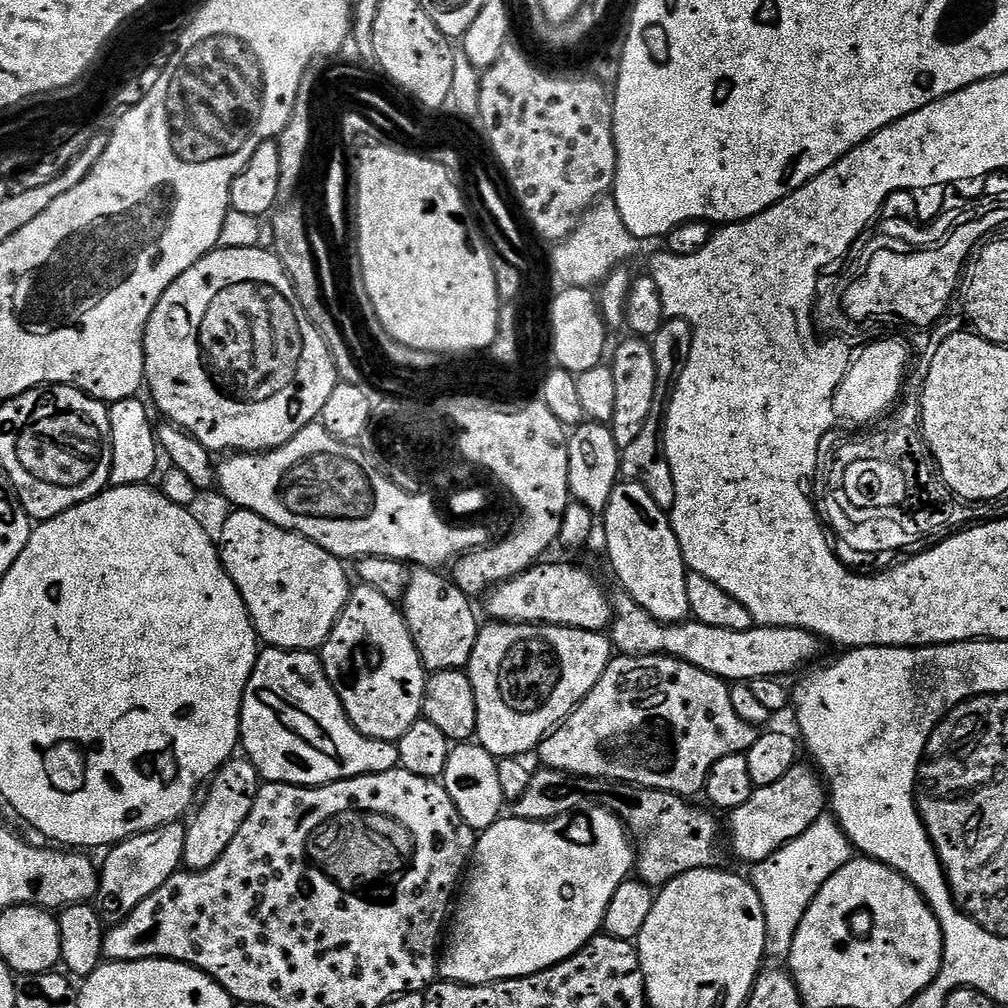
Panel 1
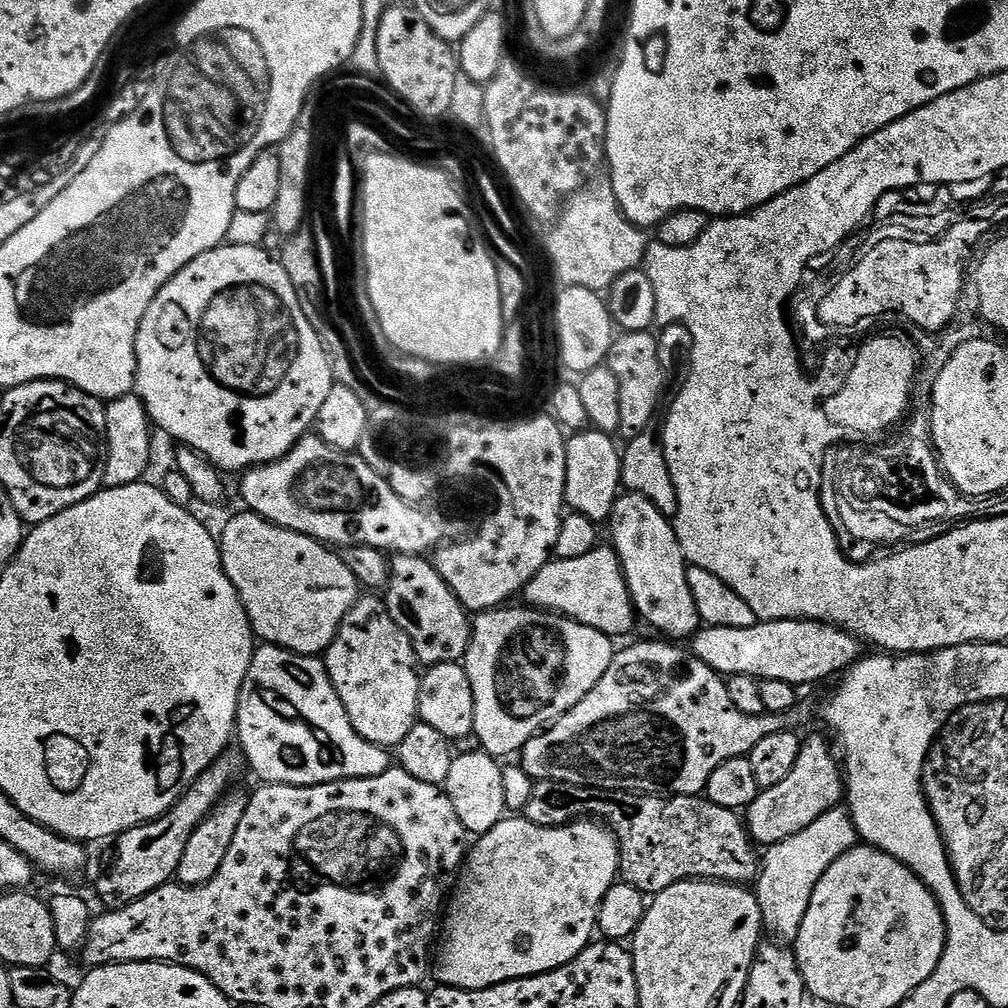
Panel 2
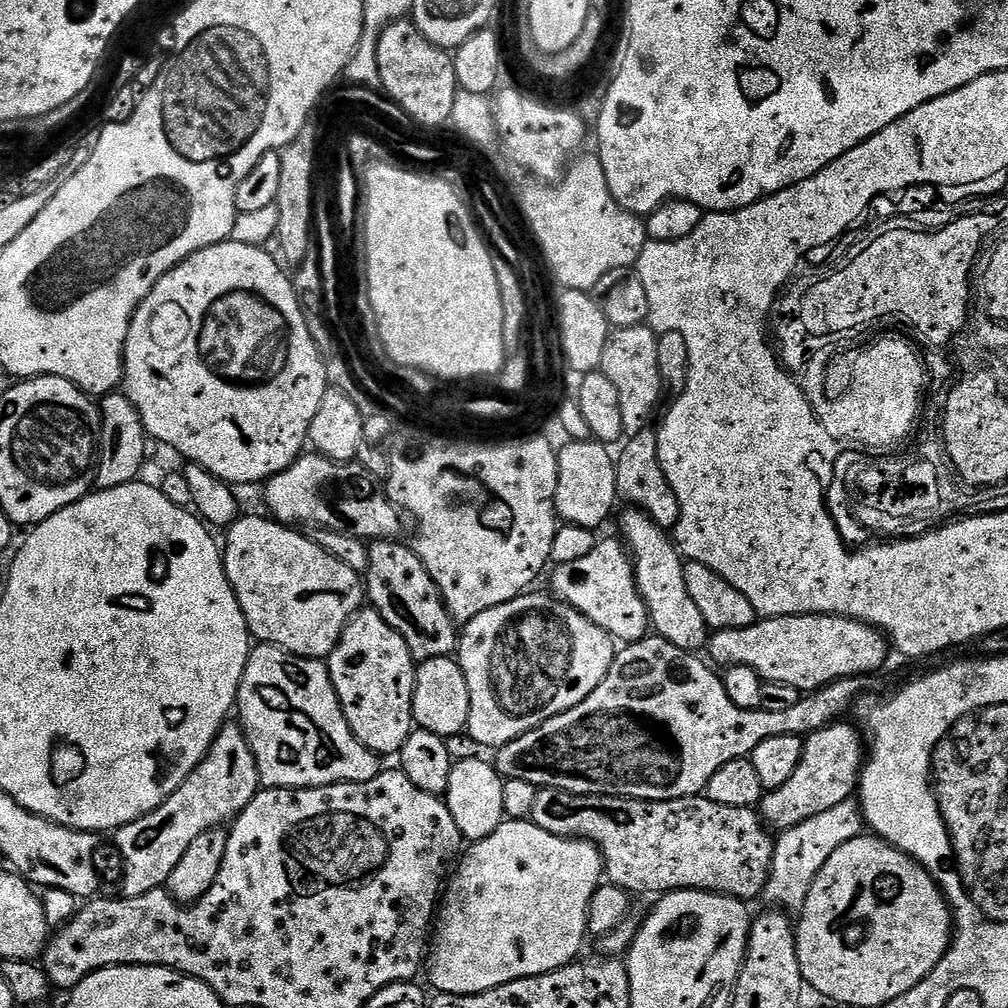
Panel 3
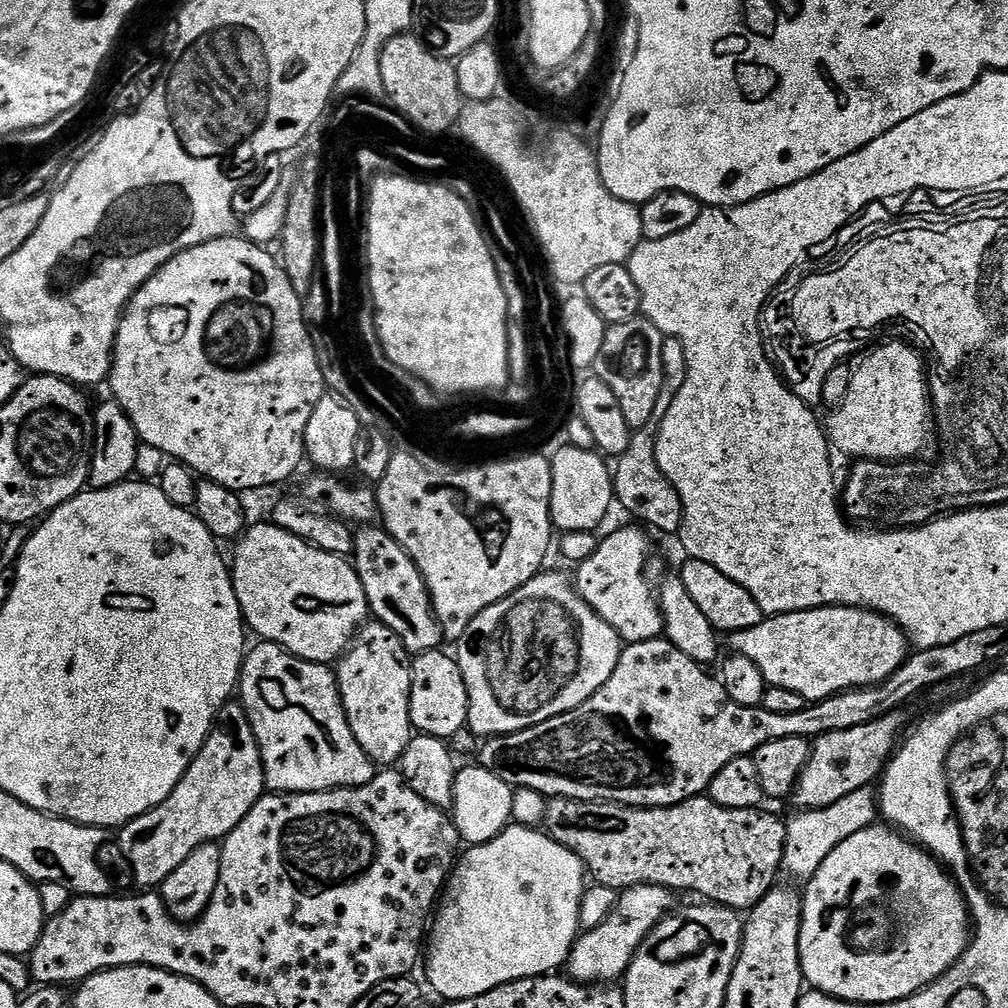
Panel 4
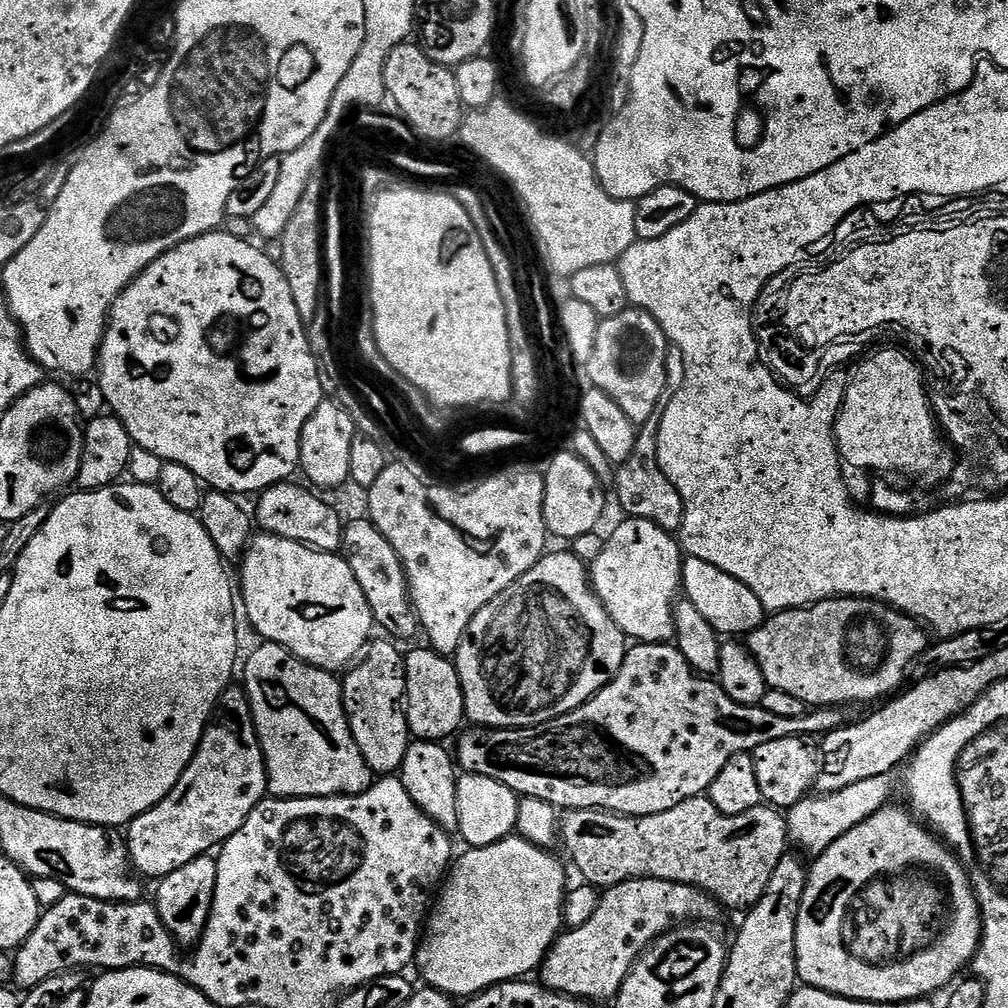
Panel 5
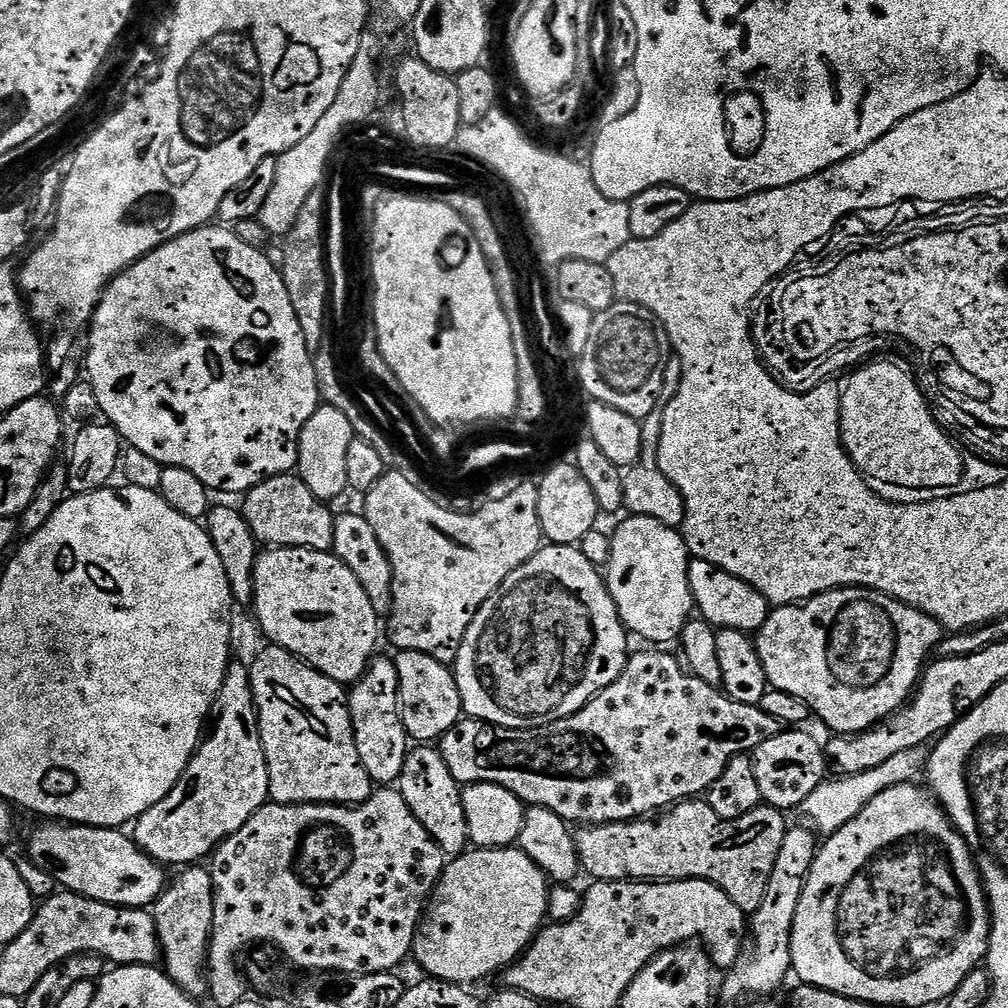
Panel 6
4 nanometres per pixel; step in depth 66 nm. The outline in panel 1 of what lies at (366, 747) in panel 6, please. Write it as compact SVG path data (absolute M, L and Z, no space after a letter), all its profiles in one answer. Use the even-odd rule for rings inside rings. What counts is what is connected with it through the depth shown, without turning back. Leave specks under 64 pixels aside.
M368 584L351 589L346 606L336 620L328 641L322 649L324 673L334 686L350 722L362 734L375 740L398 742L414 722L421 719L424 710L424 682L426 673L420 661L414 638L404 621L403 611Z

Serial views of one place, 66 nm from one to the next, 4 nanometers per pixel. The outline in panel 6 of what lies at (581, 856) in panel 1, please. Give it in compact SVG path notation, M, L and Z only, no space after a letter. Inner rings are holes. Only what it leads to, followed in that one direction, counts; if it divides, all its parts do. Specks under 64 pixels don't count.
M509 846L506 848L476 848L475 850L465 851L464 855L455 857L445 867L444 875L440 877L439 884L436 885L436 891L430 897L430 903L426 908L426 915L420 921L420 929L416 931L416 941L412 943L411 955L416 956L420 963L420 968L433 980L444 980L448 984L459 984L461 986L472 986L475 980L484 980L487 976L499 973L501 970L513 964L523 956L524 951L528 949L529 944L536 939L536 933L540 931L548 915L548 894L550 891L550 881L545 876L537 864L524 853L519 846Z

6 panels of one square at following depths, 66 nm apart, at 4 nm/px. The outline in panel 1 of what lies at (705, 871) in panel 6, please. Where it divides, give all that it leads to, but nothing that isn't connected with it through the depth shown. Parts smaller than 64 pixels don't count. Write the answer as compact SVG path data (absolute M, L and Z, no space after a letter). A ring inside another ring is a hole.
M541 767L533 771L530 786L522 790L518 799L511 801L510 812L512 808L511 815L518 820L553 820L578 808L598 804L620 817L629 833L638 837L634 868L639 879L646 884L663 886L690 870L710 868L717 863L720 840L716 837L716 820L707 807L699 808L692 803L696 802L689 802L673 792L637 788L634 784L611 780L590 780Z

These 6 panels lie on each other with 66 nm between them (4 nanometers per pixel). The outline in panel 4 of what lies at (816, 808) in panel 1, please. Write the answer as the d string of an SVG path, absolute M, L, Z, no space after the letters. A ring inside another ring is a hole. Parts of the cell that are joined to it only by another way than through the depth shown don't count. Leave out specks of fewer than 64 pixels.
M899 711L892 712L888 716L879 716L877 720L871 720L866 726L854 726L854 730L838 730L837 732L827 732L826 734L815 737L814 743L811 745L810 751L808 753L808 765L806 765L802 770L802 774L796 783L794 801L796 800L797 805L795 807L800 810L807 810L810 808L825 808L826 806L832 806L834 802L838 802L838 798L846 798L846 794L854 794L854 790L862 790L863 788L875 785L877 781L881 779L884 769L887 768L889 760L892 759L898 747L898 741L902 736L900 727L902 727L904 724L904 720L901 716L902 715Z

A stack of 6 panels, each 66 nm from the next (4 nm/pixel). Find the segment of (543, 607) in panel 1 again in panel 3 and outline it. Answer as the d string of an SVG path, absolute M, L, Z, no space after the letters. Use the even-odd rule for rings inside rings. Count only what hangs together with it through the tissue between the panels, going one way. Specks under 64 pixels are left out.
M597 539L590 554L584 558L555 565L551 569L550 592L557 600L564 601L590 618L594 626L606 630L613 641L627 646L649 635L650 621L648 607L636 585L634 561L627 547L619 539L616 540Z

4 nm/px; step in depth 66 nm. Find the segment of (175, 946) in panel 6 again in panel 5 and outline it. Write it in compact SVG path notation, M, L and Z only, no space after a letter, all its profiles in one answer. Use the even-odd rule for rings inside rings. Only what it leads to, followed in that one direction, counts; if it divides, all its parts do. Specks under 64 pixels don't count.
M209 854L194 858L194 862L186 862L186 866L178 866L174 874L163 877L156 888L156 913L166 930L177 945L194 946L206 930L206 922L210 918L210 910L214 902L214 890L218 882L218 866L216 856Z

